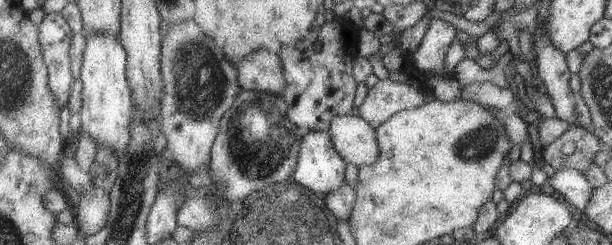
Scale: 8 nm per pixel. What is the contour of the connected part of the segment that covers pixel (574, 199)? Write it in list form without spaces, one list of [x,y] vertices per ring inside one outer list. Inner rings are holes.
[[[576,169],[556,171],[546,183],[562,194],[571,206],[583,212],[588,206],[594,190],[588,177]]]

